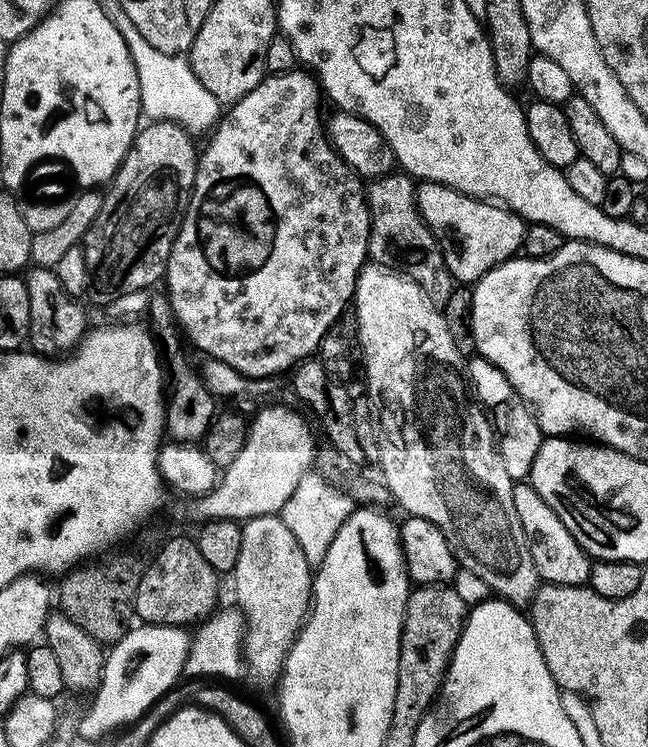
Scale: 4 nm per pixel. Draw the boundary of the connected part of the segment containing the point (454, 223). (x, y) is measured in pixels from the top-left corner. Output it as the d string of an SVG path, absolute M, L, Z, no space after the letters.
M425 183L416 184L416 205L440 243L453 281L481 280L490 269L513 259L523 249L526 221L511 208L443 186L433 189L438 200L425 200L426 190Z

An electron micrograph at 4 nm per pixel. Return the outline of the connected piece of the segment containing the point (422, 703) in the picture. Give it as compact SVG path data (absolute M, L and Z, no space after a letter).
M422 584L413 587L404 607L404 629L400 635L400 665L396 687L396 708L392 711L392 728L398 730L404 720L419 717L435 701L444 673L452 661L458 638L464 629L466 604L448 584Z

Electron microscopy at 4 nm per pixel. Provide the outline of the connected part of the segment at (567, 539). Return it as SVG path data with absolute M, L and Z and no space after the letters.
M520 482L512 490L512 511L514 519L522 526L522 534L526 538L526 546L530 550L530 558L536 567L536 575L545 584L561 584L562 586L587 585L588 575L593 566L587 552L578 546L578 542L562 526L562 518L546 506L542 494L533 488L531 483Z

